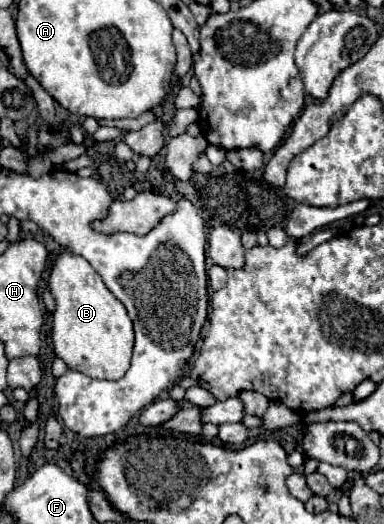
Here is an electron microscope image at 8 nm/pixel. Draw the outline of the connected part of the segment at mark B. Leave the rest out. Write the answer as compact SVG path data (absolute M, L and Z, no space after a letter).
M61 253L57 257L51 269L49 287L57 301L51 329L51 341L57 357L61 357L67 367L87 377L121 379L129 369L135 345L133 323L123 303L113 297L89 261L73 253Z

